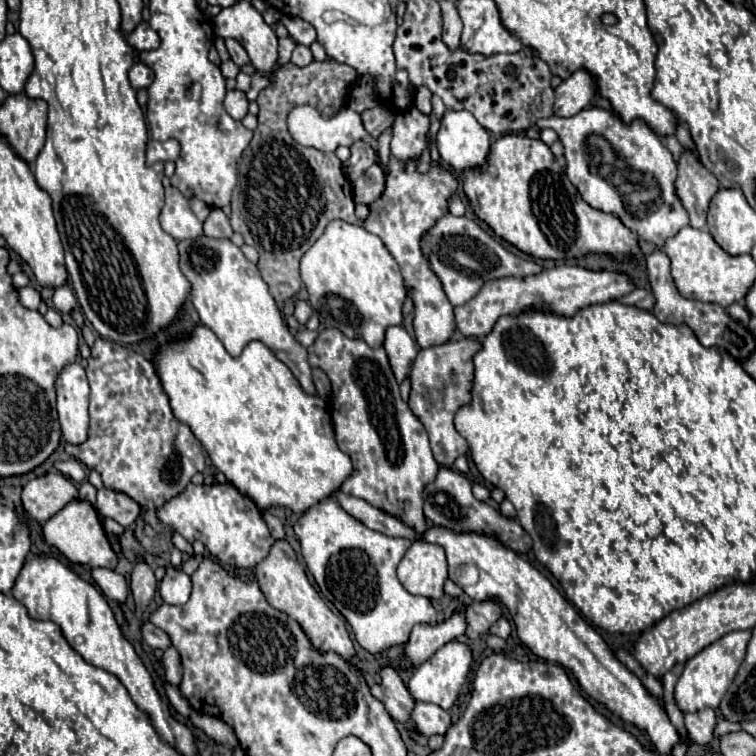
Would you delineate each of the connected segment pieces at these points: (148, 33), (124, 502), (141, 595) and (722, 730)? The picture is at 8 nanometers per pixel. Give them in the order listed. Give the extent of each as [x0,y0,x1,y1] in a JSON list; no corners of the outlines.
[[127,22,159,52],[97,488,139,528],[131,560,157,610],[713,718,741,738]]

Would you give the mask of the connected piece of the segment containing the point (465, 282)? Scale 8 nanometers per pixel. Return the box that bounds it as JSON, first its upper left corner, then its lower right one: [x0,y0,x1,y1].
[421,214,543,306]

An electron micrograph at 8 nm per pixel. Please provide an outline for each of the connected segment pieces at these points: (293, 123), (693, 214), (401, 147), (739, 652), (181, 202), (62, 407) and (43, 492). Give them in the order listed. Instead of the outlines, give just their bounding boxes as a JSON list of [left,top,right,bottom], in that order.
[[289,106,381,164],[675,148,719,228],[393,106,429,160],[675,630,751,712],[159,188,203,240],[57,364,89,444],[21,472,77,524]]

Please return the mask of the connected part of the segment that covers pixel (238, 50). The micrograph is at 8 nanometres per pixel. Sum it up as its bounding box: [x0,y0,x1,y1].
[225,38,249,66]

